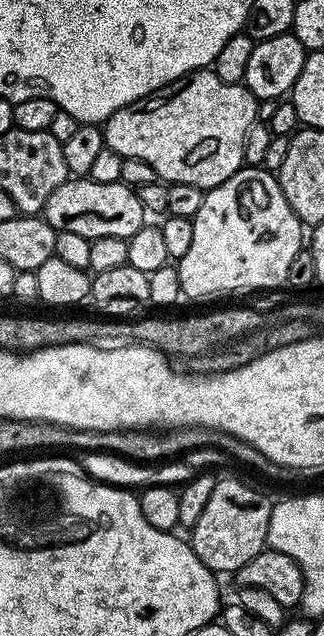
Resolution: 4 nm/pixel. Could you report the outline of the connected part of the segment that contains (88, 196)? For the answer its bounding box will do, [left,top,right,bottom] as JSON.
[43,177,147,240]

